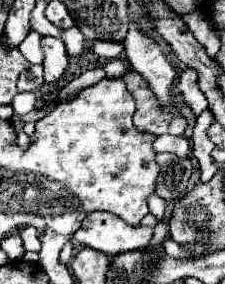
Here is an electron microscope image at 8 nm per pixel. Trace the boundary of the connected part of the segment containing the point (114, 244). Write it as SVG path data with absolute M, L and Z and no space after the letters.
M94 212L74 234L74 240L86 248L94 248L108 256L124 252L124 238L134 238L134 230L124 220L108 212Z

